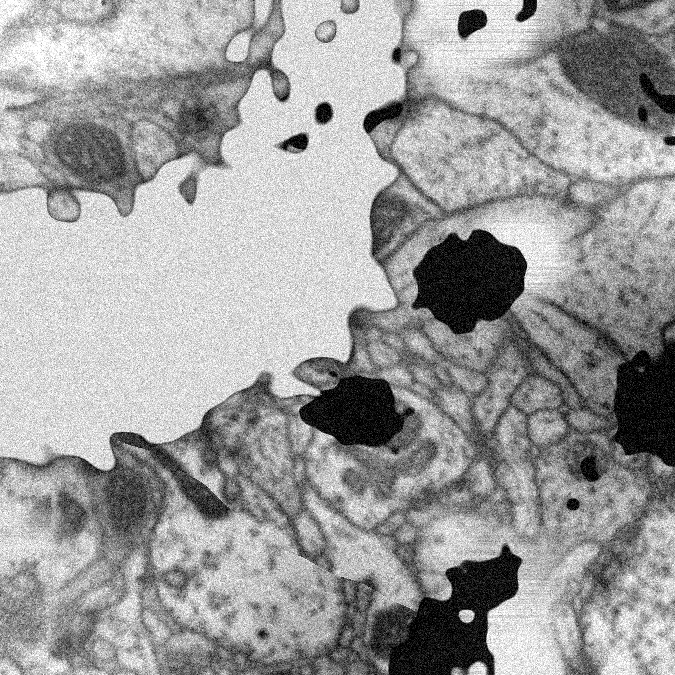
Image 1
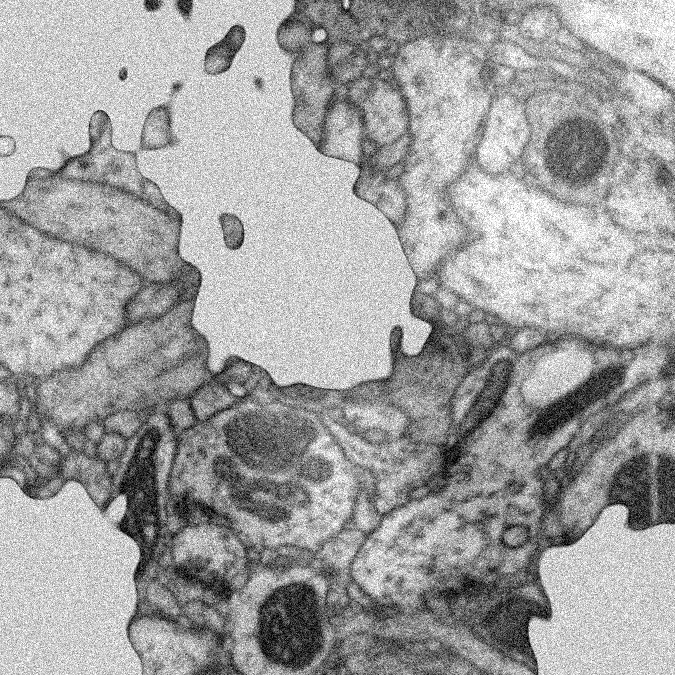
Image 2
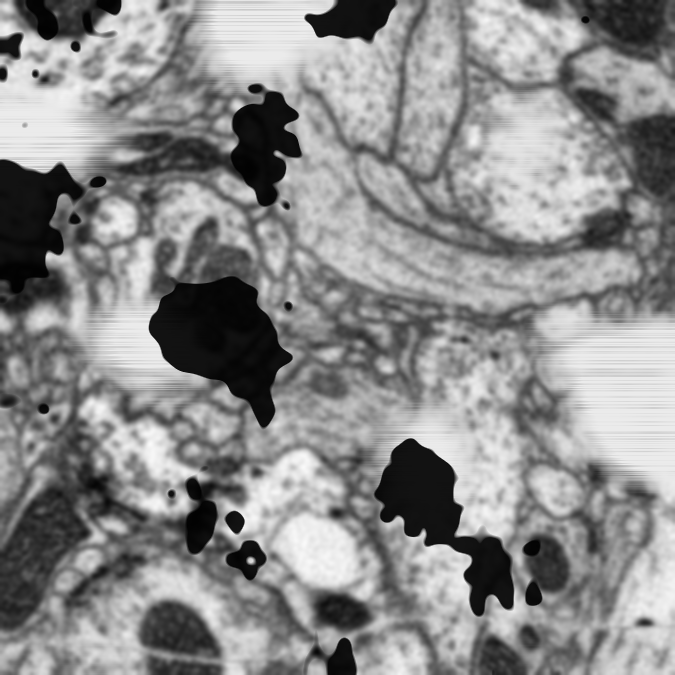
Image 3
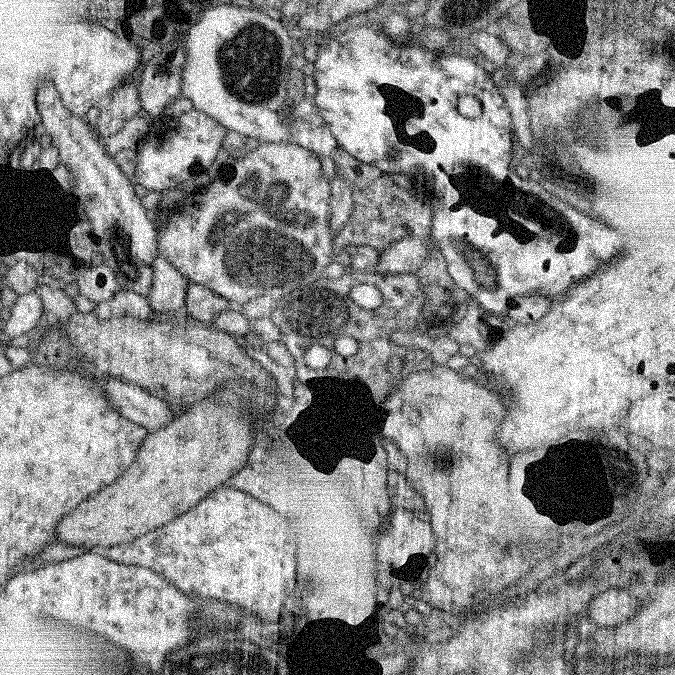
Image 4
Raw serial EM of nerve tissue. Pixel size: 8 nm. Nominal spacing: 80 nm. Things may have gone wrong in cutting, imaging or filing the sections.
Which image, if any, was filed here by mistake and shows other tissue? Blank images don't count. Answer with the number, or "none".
none

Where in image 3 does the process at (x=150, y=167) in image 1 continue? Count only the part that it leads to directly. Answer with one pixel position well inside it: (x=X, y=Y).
(x=557, y=490)

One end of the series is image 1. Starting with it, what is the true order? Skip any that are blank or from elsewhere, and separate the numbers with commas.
1, 4, 2, 3

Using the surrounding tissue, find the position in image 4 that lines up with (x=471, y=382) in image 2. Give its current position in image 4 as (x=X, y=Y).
(x=466, y=280)

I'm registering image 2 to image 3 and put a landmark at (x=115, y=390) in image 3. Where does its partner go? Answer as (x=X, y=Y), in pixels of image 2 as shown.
(x=365, y=556)

